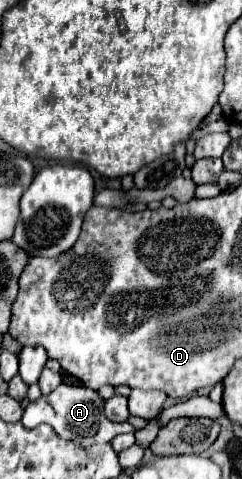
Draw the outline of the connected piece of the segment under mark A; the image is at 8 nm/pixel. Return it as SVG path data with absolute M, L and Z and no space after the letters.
M60 384L54 392L40 396L36 402L30 402L24 410L22 424L28 430L32 430L40 424L48 424L56 430L56 434L60 438L80 442L84 446L92 446L96 442L112 442L118 434L124 434L124 432L132 432L132 434L138 432L138 428L134 428L128 422L116 424L106 418L104 416L104 400L98 396L96 390L86 388L86 386L68 386L68 384Z

